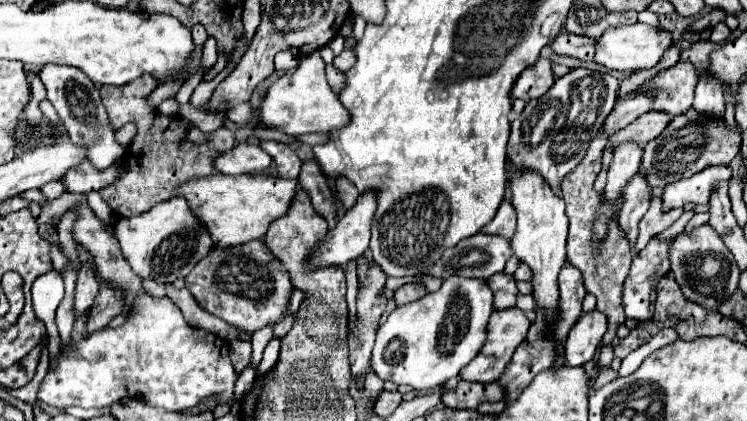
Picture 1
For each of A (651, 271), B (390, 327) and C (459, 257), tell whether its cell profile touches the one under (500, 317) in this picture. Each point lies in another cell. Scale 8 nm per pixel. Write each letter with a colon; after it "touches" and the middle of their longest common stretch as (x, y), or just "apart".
A: apart
B: touches (481, 347)
C: apart

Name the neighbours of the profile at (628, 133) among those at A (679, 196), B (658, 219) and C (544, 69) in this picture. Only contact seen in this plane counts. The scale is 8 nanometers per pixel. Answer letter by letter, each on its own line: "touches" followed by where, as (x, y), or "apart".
A: apart
B: apart
C: apart

